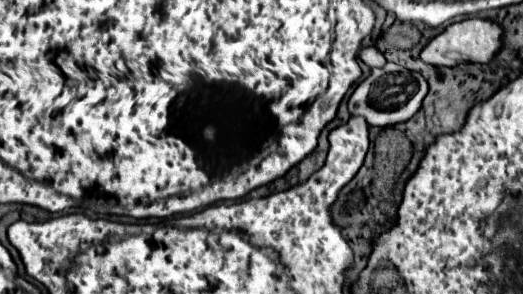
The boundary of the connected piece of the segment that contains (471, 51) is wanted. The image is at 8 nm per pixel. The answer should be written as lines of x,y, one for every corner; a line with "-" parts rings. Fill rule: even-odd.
470,18
458,24
450,24
440,36
436,36
422,50
420,58
432,66
456,66
458,60
452,60
446,56
448,52
456,52
456,54
462,54
462,62
490,62
498,54
498,44
502,44
502,28
498,28
498,24
494,24
492,20

